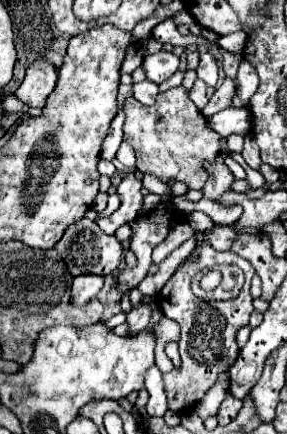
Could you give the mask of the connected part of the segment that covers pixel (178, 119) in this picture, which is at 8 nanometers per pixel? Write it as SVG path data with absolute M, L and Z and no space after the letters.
M184 87L158 93L152 107L144 107L134 97L128 97L124 103L124 113L124 139L136 151L138 171L152 173L160 181L182 181L190 185L190 189L204 187L208 177L204 171L204 161L212 161L220 153L220 135L208 127L206 117L192 105Z

